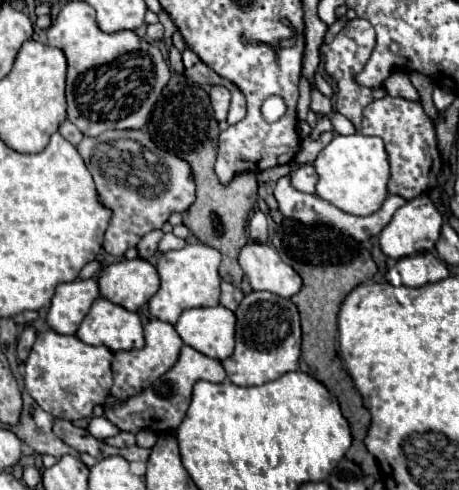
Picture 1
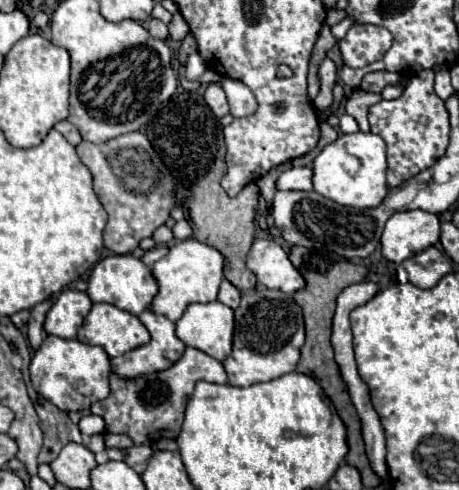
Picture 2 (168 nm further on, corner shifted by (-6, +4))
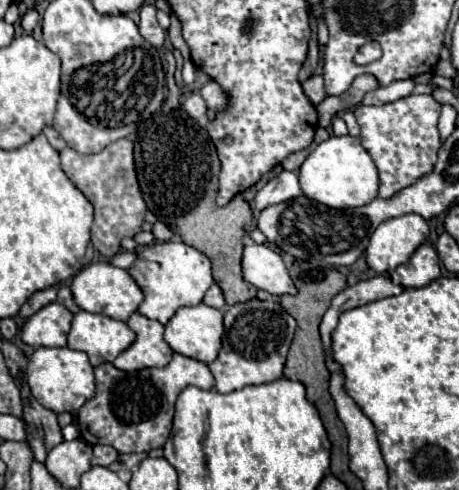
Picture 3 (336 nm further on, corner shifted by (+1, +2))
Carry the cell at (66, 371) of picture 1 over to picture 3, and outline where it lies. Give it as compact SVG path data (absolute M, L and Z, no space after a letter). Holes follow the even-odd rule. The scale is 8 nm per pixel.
M38 347L28 361L26 379L36 401L50 411L74 413L96 395L94 367L86 353L68 347Z

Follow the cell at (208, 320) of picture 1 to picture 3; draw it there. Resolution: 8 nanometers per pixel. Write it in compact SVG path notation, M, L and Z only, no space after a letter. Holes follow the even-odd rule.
M200 303L196 307L180 307L180 311L176 311L176 315L166 323L164 339L180 355L198 359L202 363L212 363L218 357L222 333L222 313L214 307L208 307L206 303Z

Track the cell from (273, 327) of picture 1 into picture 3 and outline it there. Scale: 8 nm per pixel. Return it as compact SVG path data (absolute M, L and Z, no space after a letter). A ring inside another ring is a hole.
M250 299L228 307L224 315L222 349L208 367L216 379L216 391L230 393L244 385L262 385L282 377L286 355L296 331L296 319L278 301Z

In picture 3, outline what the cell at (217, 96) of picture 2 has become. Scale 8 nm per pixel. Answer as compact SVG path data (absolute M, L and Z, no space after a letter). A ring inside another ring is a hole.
M192 93L192 95L184 101L182 107L184 107L184 109L188 111L188 115L190 115L192 119L196 119L200 125L208 125L208 123L210 123L208 117L206 117L208 107L206 107L206 101L202 99L200 93Z

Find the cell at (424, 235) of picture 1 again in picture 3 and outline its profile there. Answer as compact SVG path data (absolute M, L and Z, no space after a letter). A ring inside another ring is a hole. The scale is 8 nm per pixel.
M402 215L402 217L388 219L388 221L380 223L378 229L374 231L374 235L370 237L370 243L366 249L366 261L368 261L370 269L374 269L378 273L392 271L400 263L408 263L412 253L428 239L428 235L430 235L430 227L420 215Z

